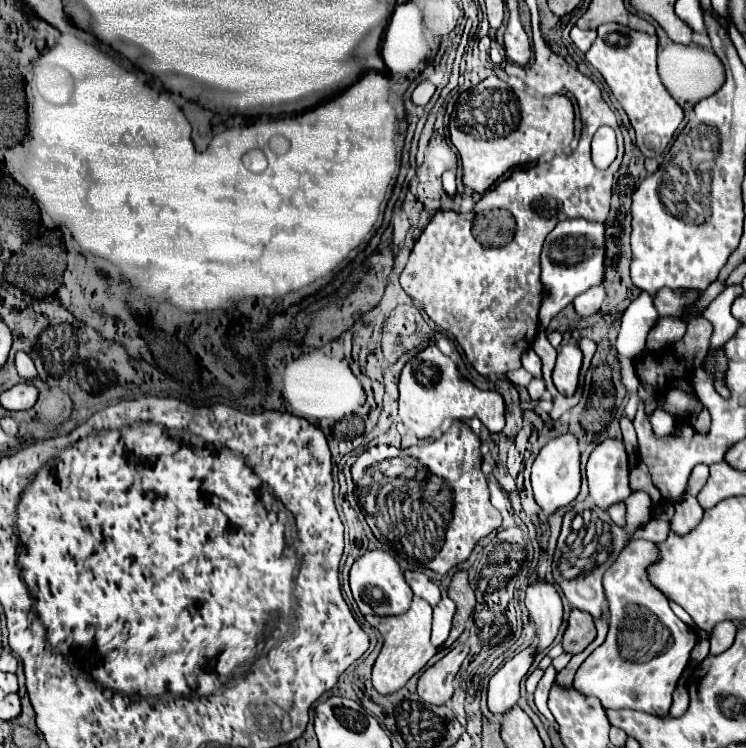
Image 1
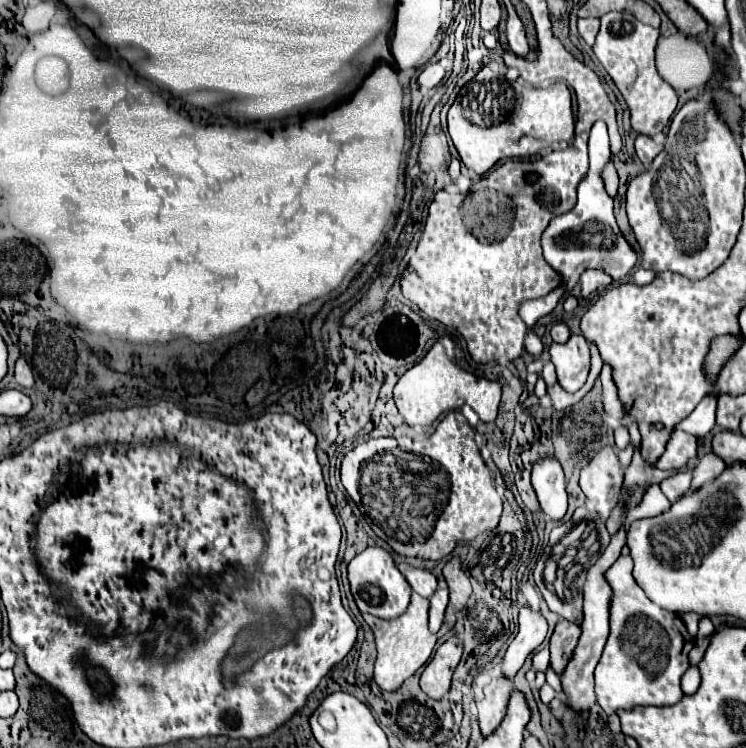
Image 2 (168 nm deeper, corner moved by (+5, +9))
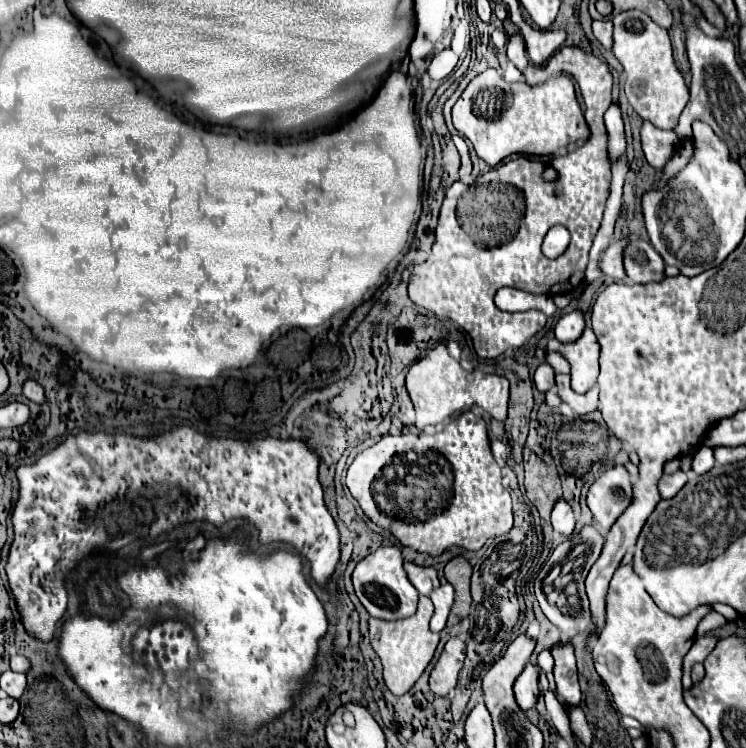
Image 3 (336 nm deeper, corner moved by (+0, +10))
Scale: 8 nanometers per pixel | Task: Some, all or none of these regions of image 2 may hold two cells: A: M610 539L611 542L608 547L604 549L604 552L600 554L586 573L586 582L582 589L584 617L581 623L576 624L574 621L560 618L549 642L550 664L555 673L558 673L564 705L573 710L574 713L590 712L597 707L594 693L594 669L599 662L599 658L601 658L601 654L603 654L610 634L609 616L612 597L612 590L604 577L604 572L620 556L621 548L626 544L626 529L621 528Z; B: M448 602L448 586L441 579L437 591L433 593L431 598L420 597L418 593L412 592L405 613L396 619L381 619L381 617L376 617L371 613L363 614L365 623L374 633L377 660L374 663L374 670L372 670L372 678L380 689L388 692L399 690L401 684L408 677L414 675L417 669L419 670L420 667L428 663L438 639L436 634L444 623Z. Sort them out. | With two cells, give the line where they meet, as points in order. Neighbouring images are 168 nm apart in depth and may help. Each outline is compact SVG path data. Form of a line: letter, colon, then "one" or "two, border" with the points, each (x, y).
A: two, border (580, 624), (581, 631), (573, 652), (565, 668), (558, 673)
B: two, border (430, 598), (427, 623), (428, 628), (435, 634)

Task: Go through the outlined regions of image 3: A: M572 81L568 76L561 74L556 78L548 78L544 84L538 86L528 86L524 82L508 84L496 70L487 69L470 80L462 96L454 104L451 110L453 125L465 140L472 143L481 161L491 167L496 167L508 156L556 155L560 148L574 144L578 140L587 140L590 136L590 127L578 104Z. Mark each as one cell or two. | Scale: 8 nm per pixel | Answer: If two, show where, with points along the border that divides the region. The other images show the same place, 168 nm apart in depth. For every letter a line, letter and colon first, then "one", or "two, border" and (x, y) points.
A: one

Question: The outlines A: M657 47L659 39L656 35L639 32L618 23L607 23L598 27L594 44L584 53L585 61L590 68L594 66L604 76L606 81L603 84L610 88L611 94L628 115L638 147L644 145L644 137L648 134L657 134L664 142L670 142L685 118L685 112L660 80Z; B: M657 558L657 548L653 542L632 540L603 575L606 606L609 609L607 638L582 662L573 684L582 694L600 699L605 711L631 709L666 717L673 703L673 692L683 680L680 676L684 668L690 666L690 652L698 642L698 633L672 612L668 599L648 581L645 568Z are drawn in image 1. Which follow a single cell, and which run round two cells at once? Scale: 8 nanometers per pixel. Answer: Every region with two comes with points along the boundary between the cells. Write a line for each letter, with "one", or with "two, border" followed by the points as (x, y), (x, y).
A: one
B: one

